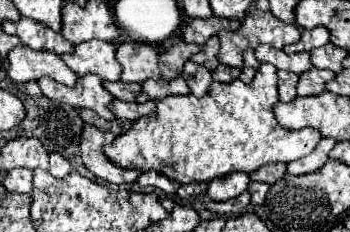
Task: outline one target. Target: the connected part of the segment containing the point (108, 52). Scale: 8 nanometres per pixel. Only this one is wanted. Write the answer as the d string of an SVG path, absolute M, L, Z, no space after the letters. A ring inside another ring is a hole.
M86 41L74 47L74 53L62 55L62 61L80 77L86 73L94 73L106 81L120 79L120 63L114 55L116 47L108 41Z

